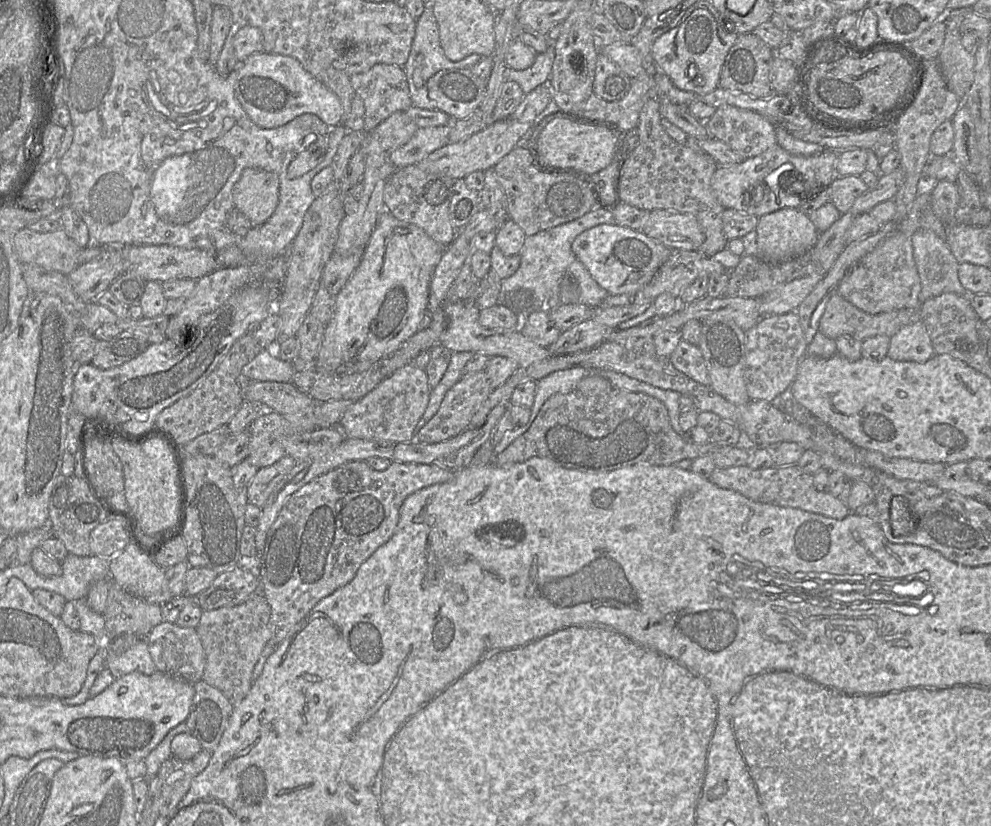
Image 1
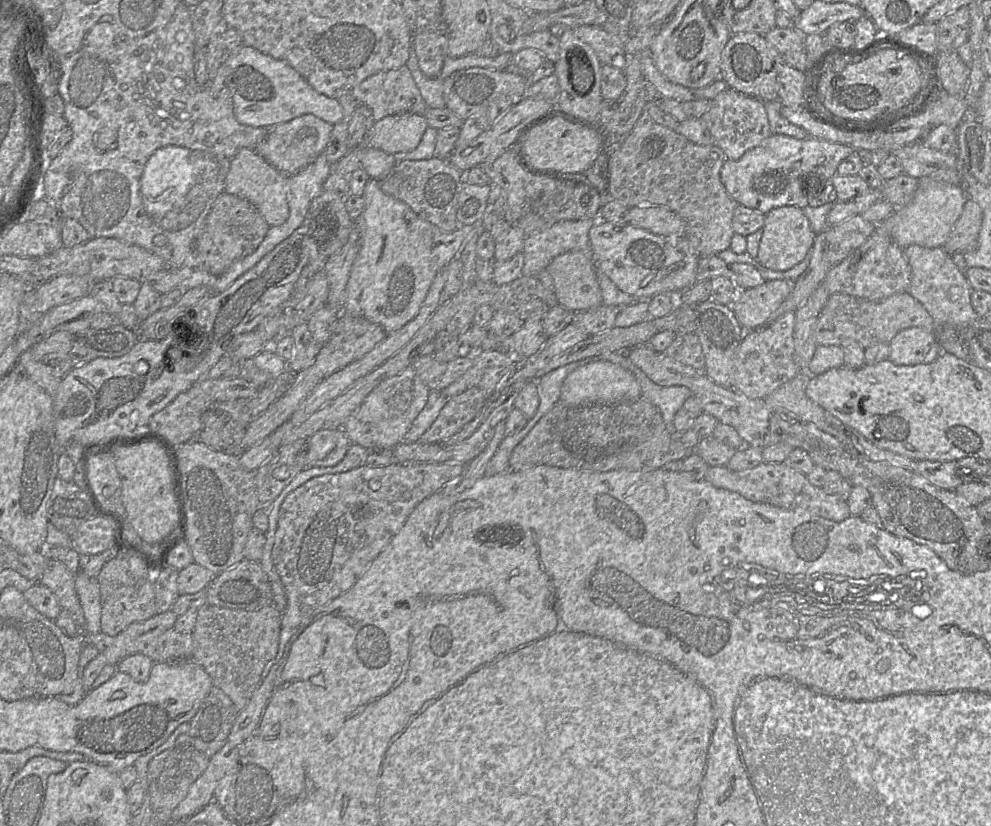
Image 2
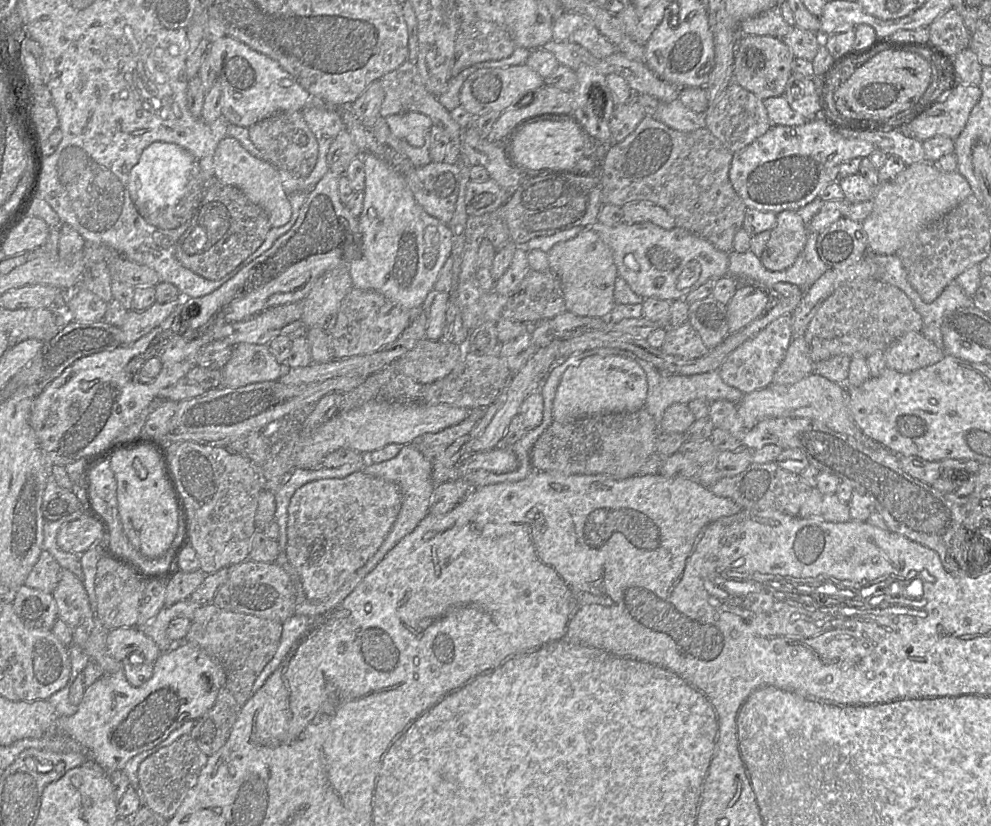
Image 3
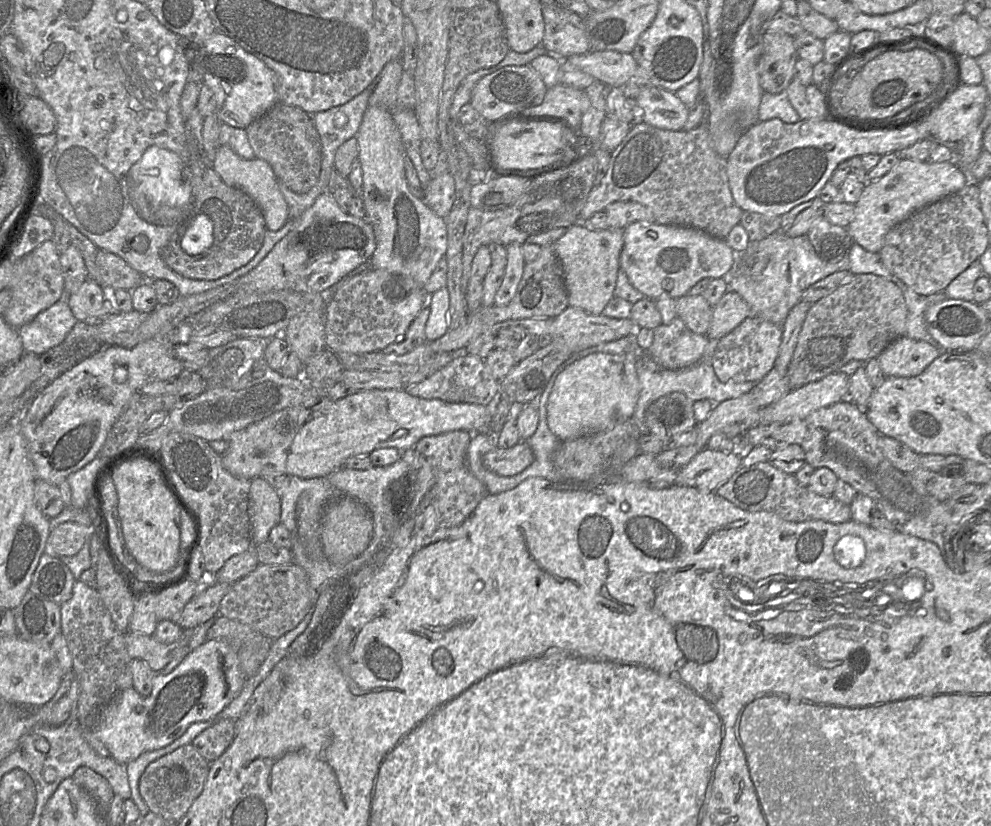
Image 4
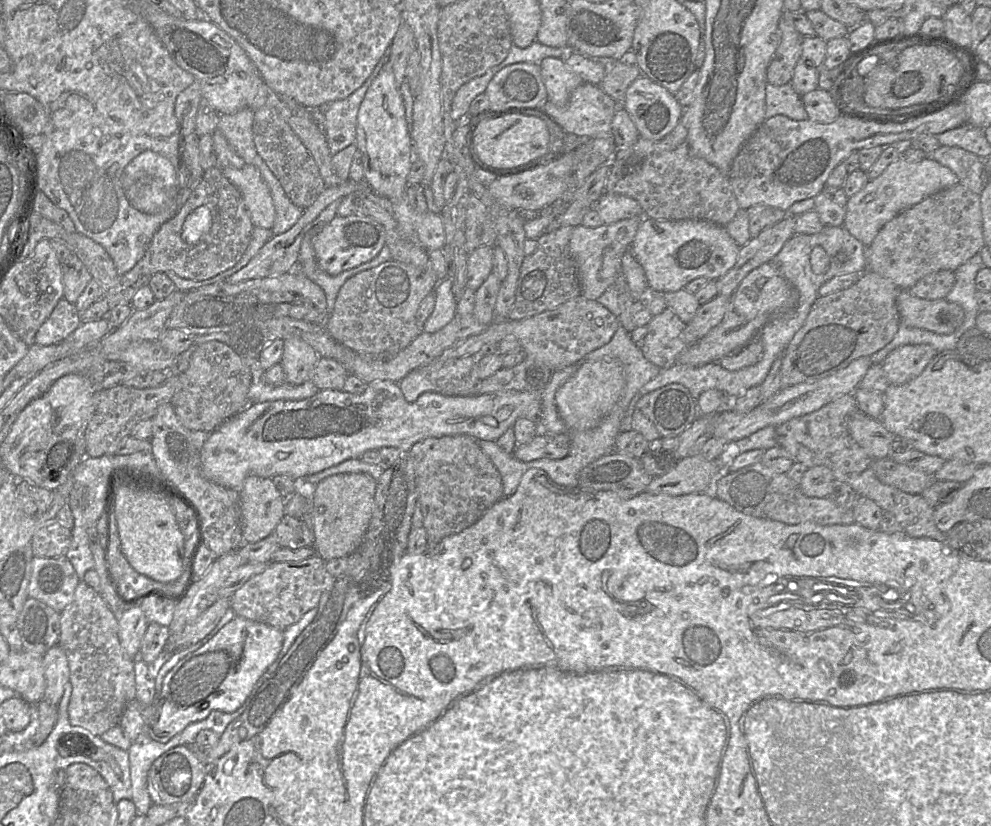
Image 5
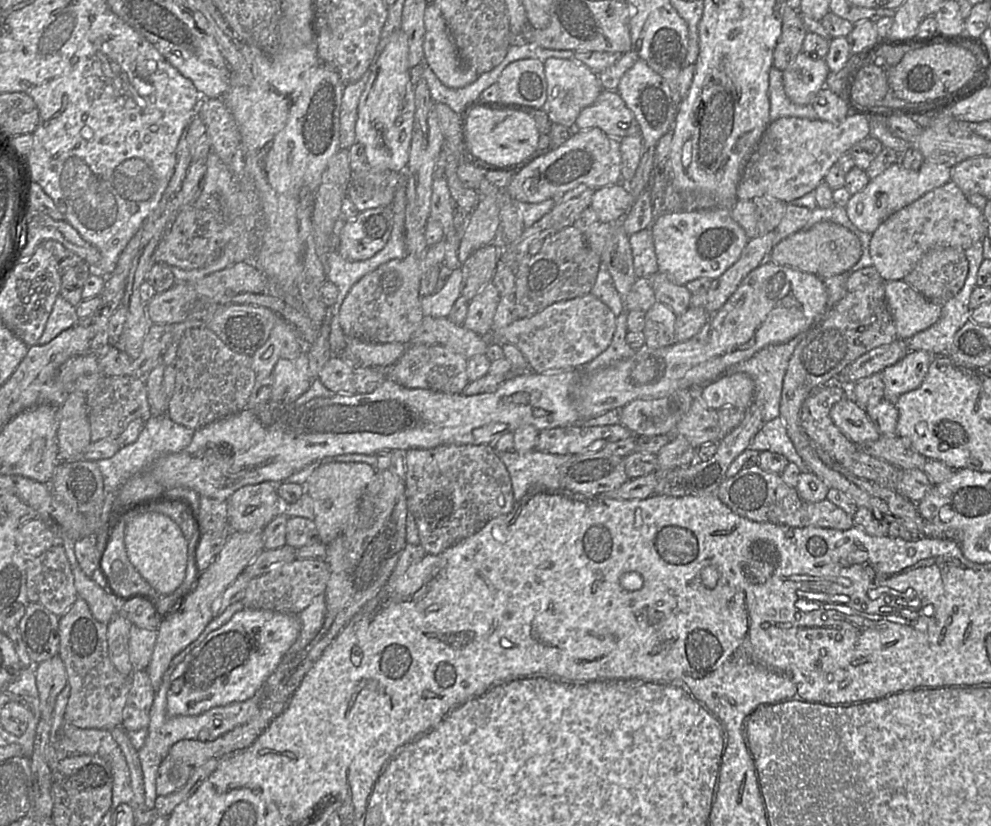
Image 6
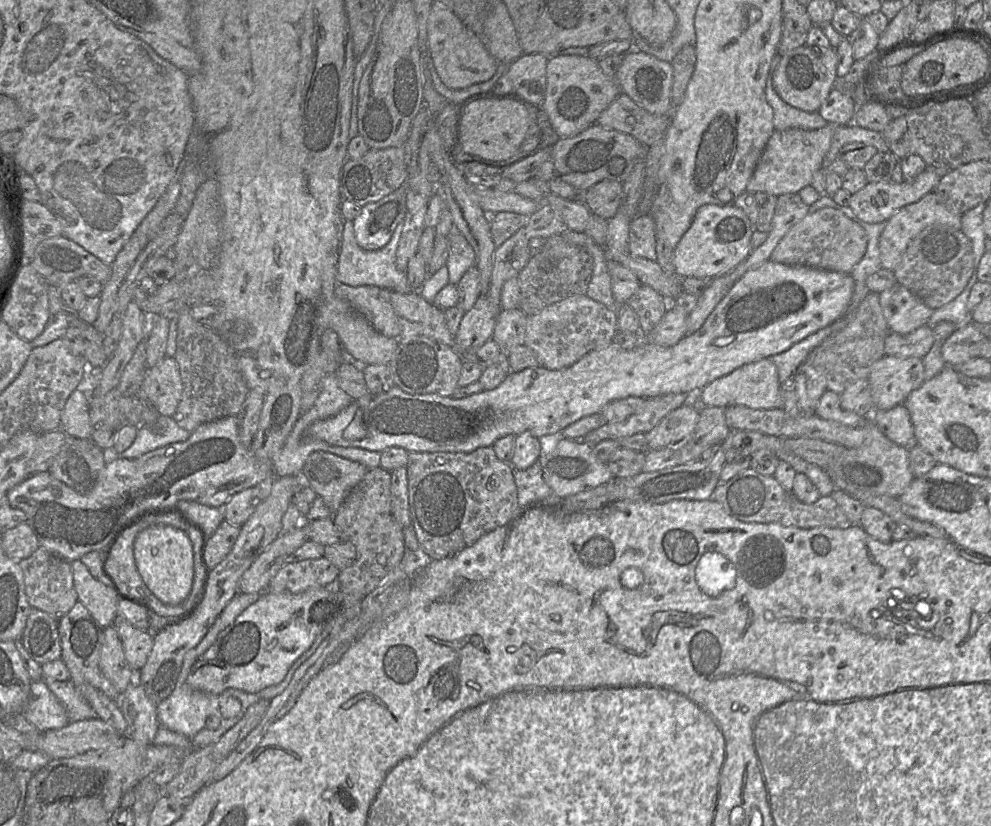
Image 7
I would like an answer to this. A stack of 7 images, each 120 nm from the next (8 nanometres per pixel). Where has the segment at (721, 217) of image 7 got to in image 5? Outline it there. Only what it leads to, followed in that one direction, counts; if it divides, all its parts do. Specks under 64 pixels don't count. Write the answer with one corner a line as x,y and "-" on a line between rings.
642,217
630,245
635,260
642,266
648,286
656,291
676,292
691,281
705,277
715,281
736,263
740,247
727,233
725,226
705,220
656,220

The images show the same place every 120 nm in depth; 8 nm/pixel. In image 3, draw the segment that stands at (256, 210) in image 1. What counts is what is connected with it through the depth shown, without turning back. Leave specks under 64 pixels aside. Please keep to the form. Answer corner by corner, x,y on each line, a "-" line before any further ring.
225,137
215,150
213,165
214,177
222,184
240,189
254,204
260,206
267,213
271,227
282,227
290,221
291,204
278,170
269,162
254,158
236,139

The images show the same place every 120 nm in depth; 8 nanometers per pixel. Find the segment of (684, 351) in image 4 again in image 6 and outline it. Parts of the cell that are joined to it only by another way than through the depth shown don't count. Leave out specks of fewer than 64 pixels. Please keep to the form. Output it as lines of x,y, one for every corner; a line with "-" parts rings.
656,301
645,312
645,347
656,349
676,343
674,330
677,317
670,307

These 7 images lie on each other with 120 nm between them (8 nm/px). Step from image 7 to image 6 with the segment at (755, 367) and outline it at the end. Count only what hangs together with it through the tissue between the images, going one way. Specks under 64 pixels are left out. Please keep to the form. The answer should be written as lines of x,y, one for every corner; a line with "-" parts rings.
743,372
723,374
704,385
696,399
714,410
736,407
746,410
754,401
754,382

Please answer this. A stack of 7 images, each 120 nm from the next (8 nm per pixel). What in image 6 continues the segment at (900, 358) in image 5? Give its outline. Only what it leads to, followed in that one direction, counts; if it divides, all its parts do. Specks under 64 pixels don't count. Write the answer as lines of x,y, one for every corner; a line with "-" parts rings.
924,350
909,351
901,360
881,371
884,399
895,404
904,393
917,389
925,379
933,356

